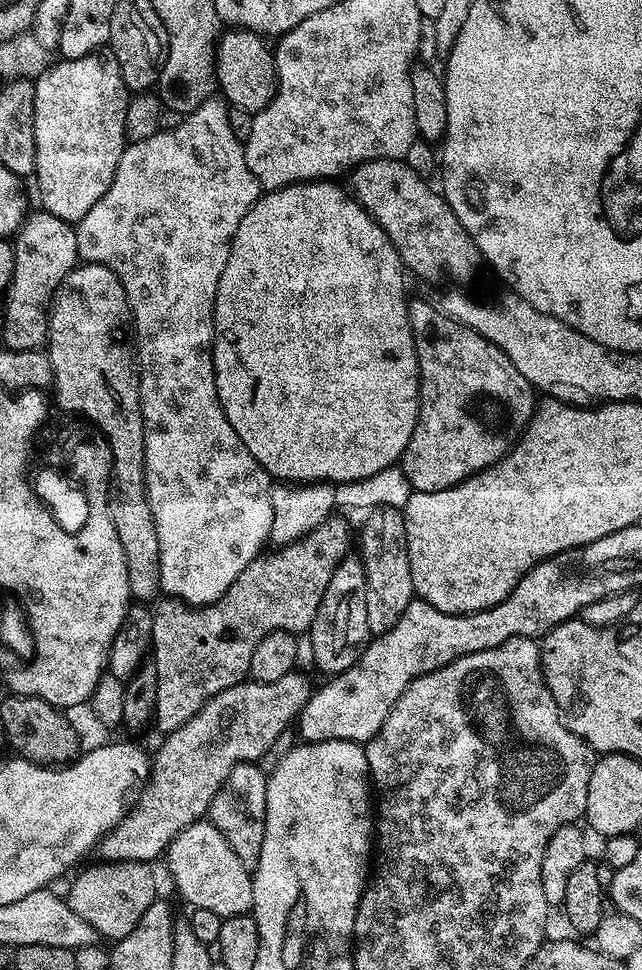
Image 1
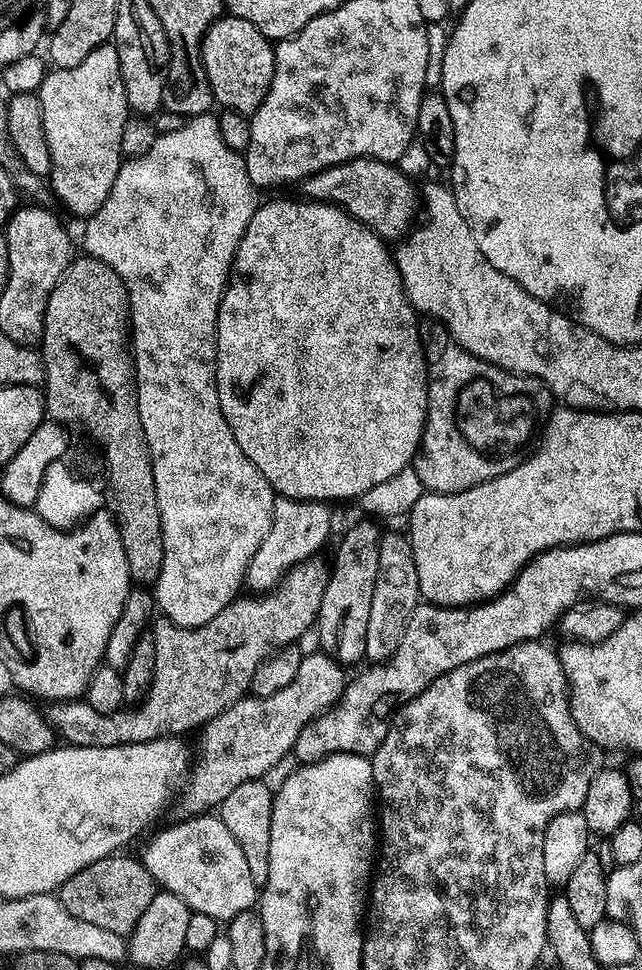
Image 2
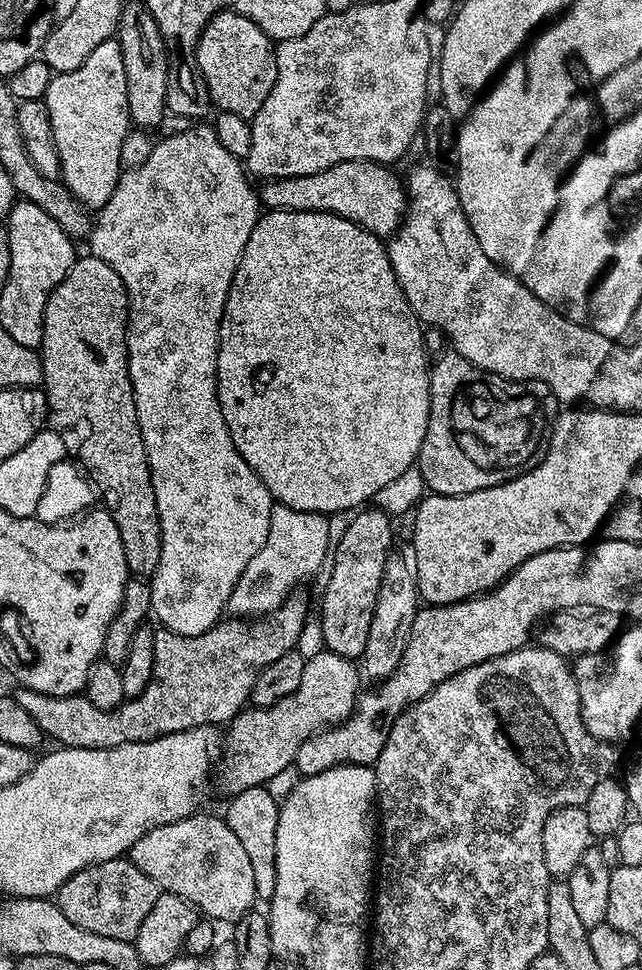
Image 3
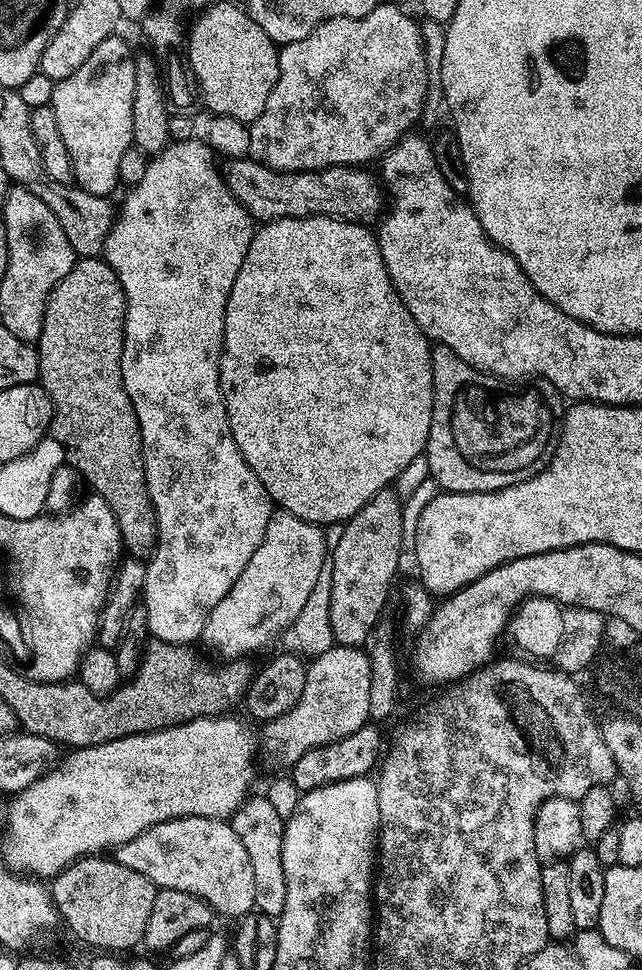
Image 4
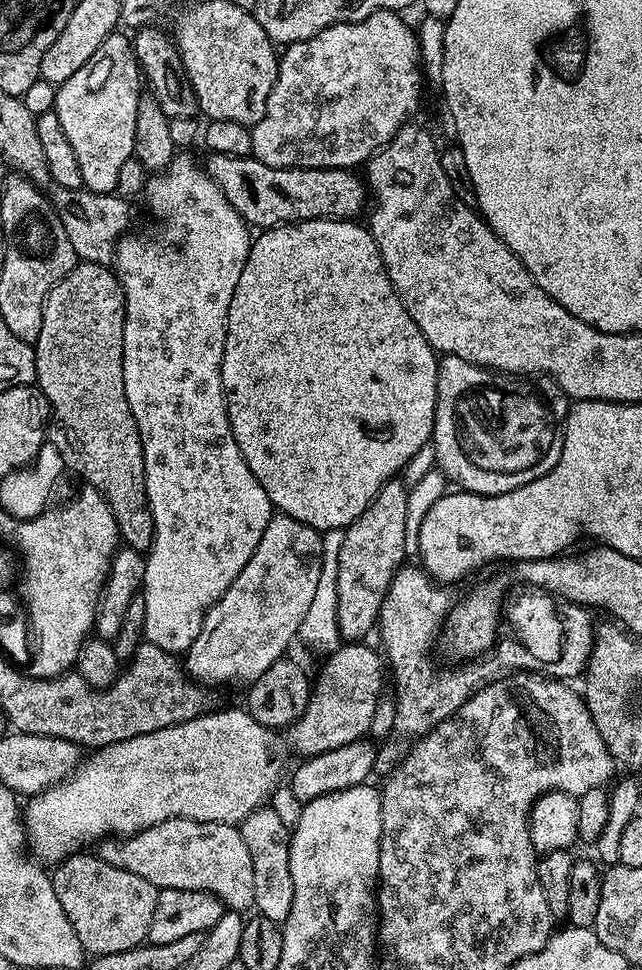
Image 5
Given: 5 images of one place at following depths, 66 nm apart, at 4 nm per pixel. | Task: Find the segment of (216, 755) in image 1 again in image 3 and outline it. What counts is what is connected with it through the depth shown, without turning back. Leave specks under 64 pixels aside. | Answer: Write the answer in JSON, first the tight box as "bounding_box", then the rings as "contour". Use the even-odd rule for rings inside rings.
{"bounding_box":[220,650,362,793],"contour":[[[323,650],[316,656],[307,657],[302,670],[302,680],[298,682],[298,688],[292,694],[265,708],[245,707],[227,722],[228,733],[224,736],[224,765],[220,768],[221,786],[232,788],[233,793],[247,788],[259,788],[276,774],[291,769],[298,754],[298,746],[302,746],[302,742],[306,742],[325,726],[342,723],[352,712],[362,688],[360,680],[362,681],[362,676],[357,665],[338,654]]]}

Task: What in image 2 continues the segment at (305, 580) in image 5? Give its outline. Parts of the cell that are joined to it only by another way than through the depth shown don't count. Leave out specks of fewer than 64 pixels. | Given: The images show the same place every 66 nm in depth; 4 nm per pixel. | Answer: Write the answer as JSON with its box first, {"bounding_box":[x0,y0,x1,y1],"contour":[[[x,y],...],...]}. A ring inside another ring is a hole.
{"bounding_box":[247,496,332,590],"contour":[[[285,496],[274,502],[270,530],[266,538],[262,538],[259,550],[248,563],[247,587],[252,590],[270,590],[279,583],[296,564],[311,559],[327,540],[330,540],[330,518],[332,508],[318,500],[291,500]]]}

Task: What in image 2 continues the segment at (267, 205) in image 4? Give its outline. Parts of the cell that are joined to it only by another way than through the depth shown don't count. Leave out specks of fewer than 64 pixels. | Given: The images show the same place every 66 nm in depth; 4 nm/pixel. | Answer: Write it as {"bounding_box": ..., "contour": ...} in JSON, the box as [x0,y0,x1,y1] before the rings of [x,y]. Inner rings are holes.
{"bounding_box":[302,156,418,242],"contour":[[[369,156],[347,160],[345,164],[330,166],[318,174],[309,176],[303,181],[302,188],[307,199],[343,208],[385,242],[403,241],[413,227],[412,219],[416,216],[416,208],[418,212],[418,188],[408,181],[407,174],[395,163],[371,160]]]}

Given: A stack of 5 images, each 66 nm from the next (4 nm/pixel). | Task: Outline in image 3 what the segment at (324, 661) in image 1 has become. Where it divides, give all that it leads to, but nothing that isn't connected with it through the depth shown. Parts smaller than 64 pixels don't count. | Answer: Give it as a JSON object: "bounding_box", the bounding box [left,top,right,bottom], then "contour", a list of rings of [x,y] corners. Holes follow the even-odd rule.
{"bounding_box":[318,506,393,662],"contour":[[[368,506],[355,513],[346,534],[342,534],[341,542],[331,549],[329,576],[322,584],[324,597],[320,600],[318,613],[327,651],[353,662],[363,657],[366,638],[370,638],[374,602],[378,602],[378,586],[382,586],[386,558],[393,547],[393,517],[378,507]]]}

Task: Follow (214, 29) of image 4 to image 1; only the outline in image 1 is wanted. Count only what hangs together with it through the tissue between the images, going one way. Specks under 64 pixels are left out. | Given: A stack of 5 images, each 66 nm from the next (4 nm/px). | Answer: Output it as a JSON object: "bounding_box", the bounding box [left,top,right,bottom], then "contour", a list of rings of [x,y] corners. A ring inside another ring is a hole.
{"bounding_box":[216,28,276,114],"contour":[[[246,28],[228,30],[219,37],[216,45],[216,83],[221,97],[231,107],[241,108],[253,114],[260,112],[276,96],[276,58],[271,47],[267,48],[265,37]]]}

